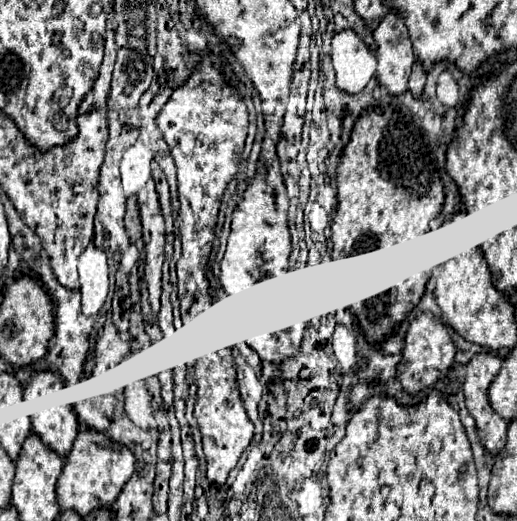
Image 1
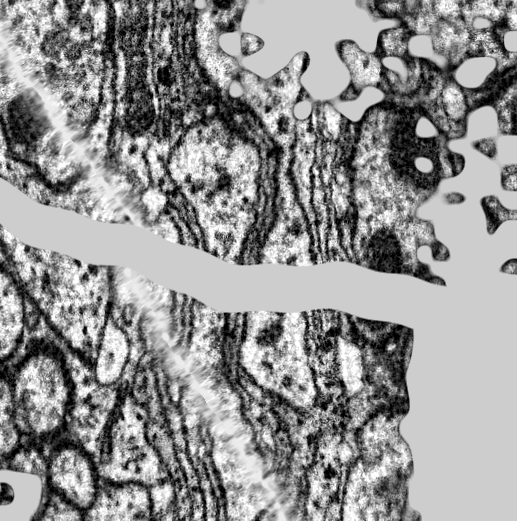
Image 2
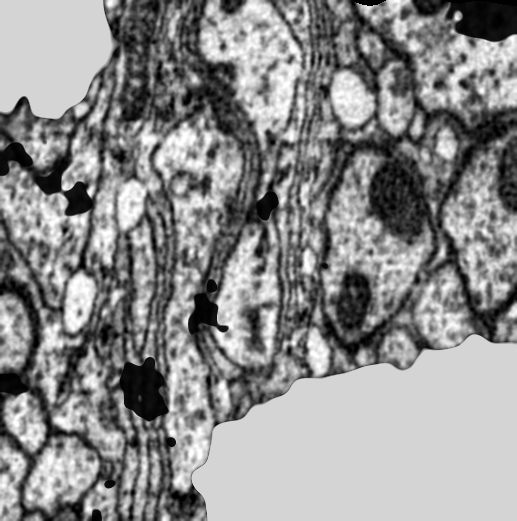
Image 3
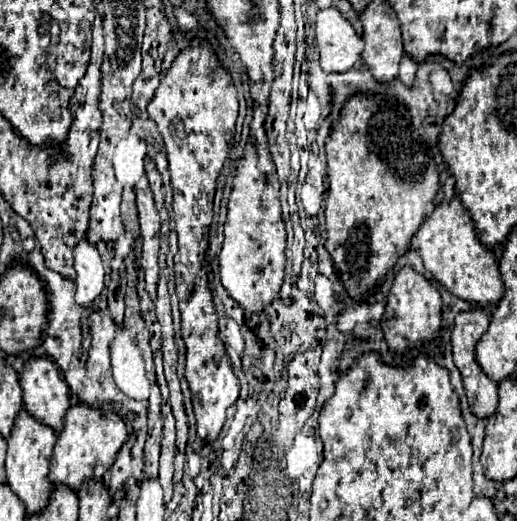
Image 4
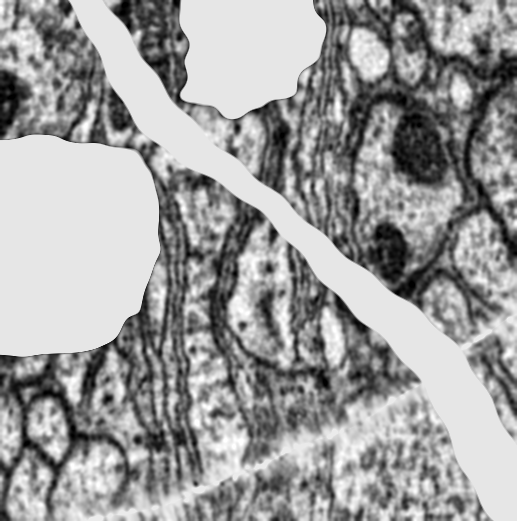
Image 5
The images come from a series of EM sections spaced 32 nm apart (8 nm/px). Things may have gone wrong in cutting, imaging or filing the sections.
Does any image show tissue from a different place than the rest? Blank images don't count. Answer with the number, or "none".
none

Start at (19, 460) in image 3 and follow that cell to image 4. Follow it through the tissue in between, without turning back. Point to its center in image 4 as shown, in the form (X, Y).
(28, 465)

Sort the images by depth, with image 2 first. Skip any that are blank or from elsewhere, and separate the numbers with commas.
2, 5, 3, 1, 4

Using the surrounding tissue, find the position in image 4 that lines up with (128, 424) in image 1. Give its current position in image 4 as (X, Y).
(118, 391)

